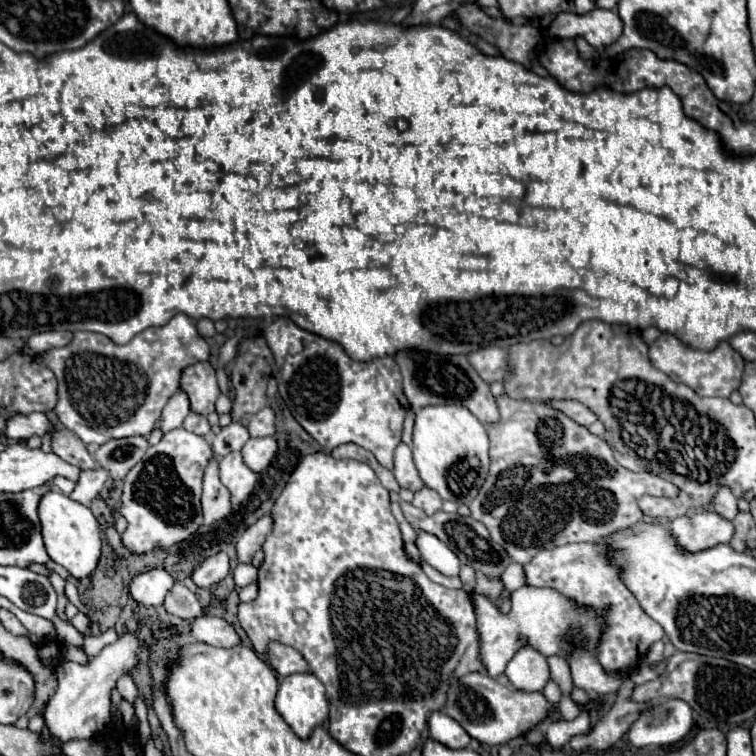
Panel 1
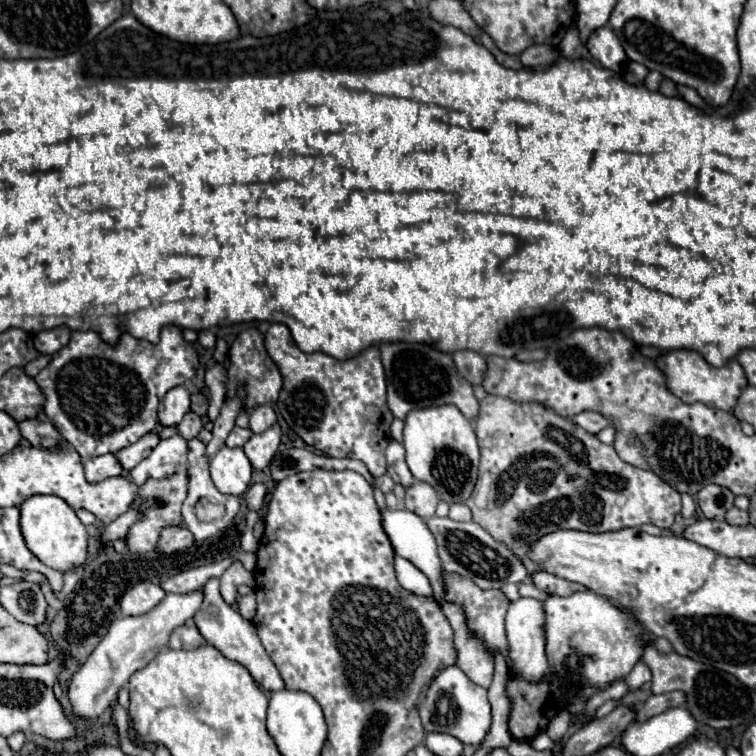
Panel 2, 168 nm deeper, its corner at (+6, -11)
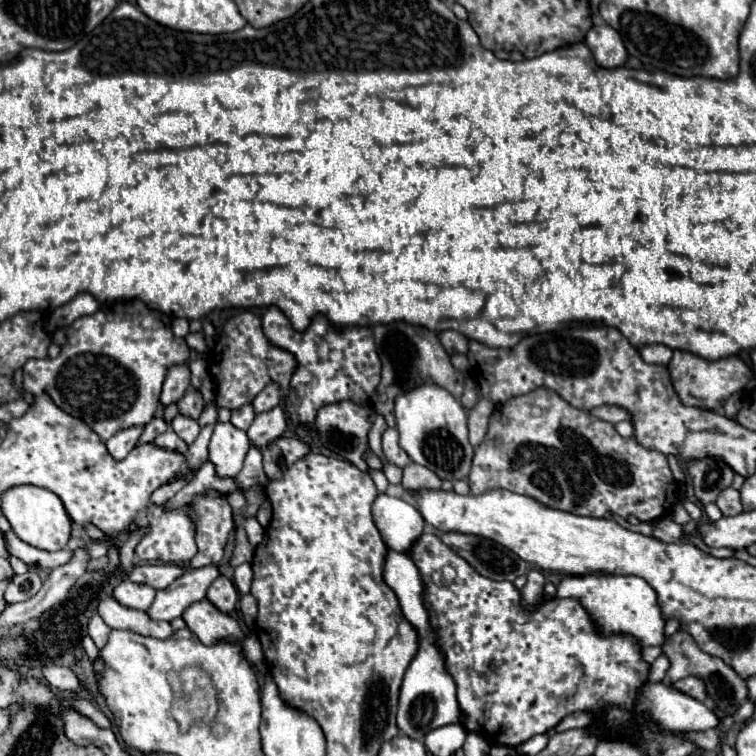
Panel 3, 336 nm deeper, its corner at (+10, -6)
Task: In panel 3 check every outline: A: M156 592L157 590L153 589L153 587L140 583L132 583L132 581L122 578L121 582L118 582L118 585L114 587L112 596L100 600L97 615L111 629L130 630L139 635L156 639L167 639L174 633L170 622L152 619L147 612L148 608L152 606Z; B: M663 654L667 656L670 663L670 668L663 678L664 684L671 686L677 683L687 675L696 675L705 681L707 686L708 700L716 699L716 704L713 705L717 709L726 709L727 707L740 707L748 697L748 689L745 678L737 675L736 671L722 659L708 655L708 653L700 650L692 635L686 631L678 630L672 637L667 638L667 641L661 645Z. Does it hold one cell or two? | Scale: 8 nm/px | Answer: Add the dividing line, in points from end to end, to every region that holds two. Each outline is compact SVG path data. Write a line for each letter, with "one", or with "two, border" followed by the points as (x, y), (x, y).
A: two, border (112, 596), (125, 606), (146, 611)
B: one

